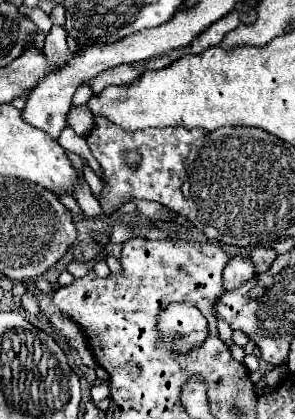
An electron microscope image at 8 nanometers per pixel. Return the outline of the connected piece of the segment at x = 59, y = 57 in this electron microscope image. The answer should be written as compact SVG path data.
M54 25L50 35L46 37L46 45L42 53L48 57L48 63L54 67L60 67L64 63L64 57L68 57L68 45L66 45L66 31L60 25Z

